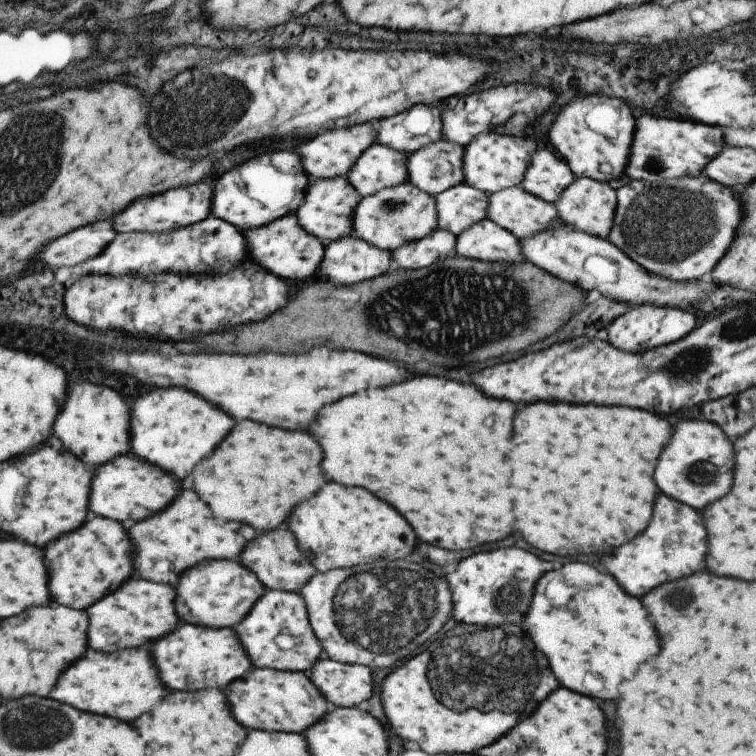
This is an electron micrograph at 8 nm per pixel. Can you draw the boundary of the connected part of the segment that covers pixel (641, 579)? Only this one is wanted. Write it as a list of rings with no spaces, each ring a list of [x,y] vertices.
[[[662,494],[654,504],[654,514],[648,530],[644,530],[644,534],[640,534],[636,540],[602,556],[602,562],[628,594],[644,596],[664,582],[686,578],[694,572],[704,570],[706,554],[708,534],[700,512]]]

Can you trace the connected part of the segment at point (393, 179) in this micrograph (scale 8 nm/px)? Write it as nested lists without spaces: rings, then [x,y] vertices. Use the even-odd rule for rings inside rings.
[[[376,142],[356,161],[346,178],[363,196],[409,182],[407,154]]]

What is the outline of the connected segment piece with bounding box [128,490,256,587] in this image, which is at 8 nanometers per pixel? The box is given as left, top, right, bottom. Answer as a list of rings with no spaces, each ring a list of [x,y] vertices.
[[[184,490],[163,511],[141,520],[130,530],[132,542],[136,544],[135,576],[155,583],[168,583],[175,587],[184,571],[207,560],[238,560],[248,542],[256,538],[256,530],[248,524],[226,522],[214,518],[202,498]]]

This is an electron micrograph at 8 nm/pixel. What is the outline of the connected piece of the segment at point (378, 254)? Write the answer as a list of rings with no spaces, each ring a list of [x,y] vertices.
[[[350,236],[327,243],[320,269],[328,280],[346,287],[375,279],[392,267],[394,267],[394,262],[391,251],[379,249],[363,238]]]

